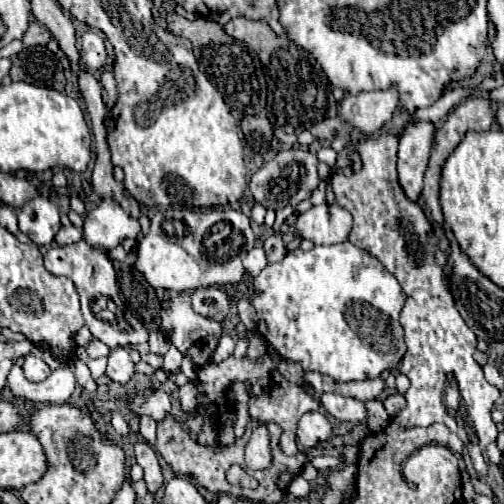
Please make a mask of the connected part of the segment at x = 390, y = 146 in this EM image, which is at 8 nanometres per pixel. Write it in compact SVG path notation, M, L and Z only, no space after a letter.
M387 131L377 133L375 137L357 143L357 151L363 161L361 171L353 173L351 177L337 171L339 205L353 215L353 231L349 235L349 241L365 249L369 255L377 257L385 265L385 269L397 277L401 289L407 295L407 301L401 309L401 325L405 329L405 343L407 343L407 353L401 359L401 373L409 377L411 387L405 393L407 407L399 415L399 425L401 429L409 429L409 427L427 427L431 423L443 423L465 443L471 459L479 459L479 453L483 453L485 447L497 439L497 427L491 419L491 409L495 405L495 399L499 399L501 391L485 381L481 367L473 359L473 353L477 349L477 337L461 319L459 311L455 309L455 301L449 293L445 273L447 255L437 247L433 229L427 217L423 215L421 207L409 201L403 189L399 187L397 137Z

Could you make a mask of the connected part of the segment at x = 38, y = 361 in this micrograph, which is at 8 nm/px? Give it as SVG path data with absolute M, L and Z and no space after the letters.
M35 355L25 357L23 371L25 371L25 377L29 381L43 381L43 379L47 379L51 375L51 367L41 357L35 357Z

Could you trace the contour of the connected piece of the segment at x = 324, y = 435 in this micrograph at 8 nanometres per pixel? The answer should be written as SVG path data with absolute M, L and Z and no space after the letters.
M313 411L313 413L305 413L299 419L299 427L297 427L297 441L305 447L311 449L321 441L327 441L333 433L333 427L329 423L329 419L321 413L321 411Z

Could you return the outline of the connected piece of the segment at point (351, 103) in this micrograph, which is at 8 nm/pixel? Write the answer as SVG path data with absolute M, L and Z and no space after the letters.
M395 87L387 91L369 91L359 95L345 95L341 101L343 119L359 129L363 135L373 135L381 131L399 103L399 93Z

